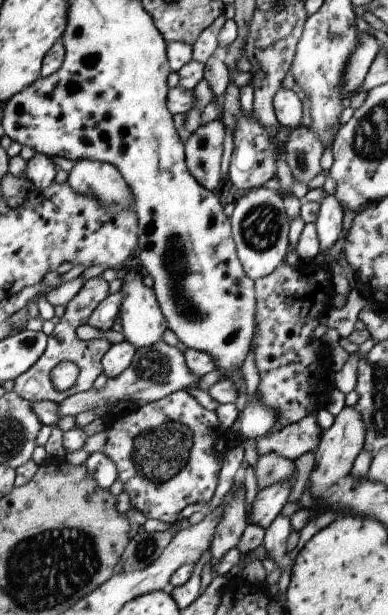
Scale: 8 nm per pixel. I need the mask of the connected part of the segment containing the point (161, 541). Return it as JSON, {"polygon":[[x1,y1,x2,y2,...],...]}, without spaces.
{"polygon":[[174,522,169,529,163,532,138,531,128,540,120,556,119,563,122,565,122,570,130,572,150,565,162,553,174,534,178,533,178,530,180,527]]}

